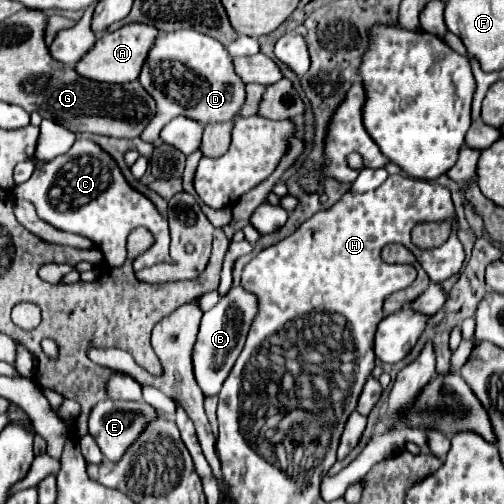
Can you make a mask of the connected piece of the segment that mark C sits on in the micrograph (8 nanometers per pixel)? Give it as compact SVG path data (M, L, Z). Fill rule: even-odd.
M76 140L66 154L46 162L44 168L34 170L30 180L14 186L12 192L16 200L32 202L38 210L38 216L58 230L90 238L110 268L124 264L126 238L138 226L148 228L154 234L156 244L134 260L134 270L142 270L156 262L168 260L168 220L158 214L154 204L144 194L136 192L124 180L116 162L92 140Z

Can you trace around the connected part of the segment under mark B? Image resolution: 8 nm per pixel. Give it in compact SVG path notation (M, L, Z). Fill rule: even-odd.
M236 286L224 298L220 298L220 302L212 310L208 310L202 316L198 338L192 348L192 370L196 376L196 384L200 386L204 396L216 396L220 392L222 382L226 380L228 372L232 370L236 358L242 352L244 332L248 332L254 314L256 314L256 298L244 292L244 288Z

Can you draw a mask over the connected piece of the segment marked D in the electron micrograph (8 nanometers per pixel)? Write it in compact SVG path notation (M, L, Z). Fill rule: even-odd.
M192 28L160 32L156 36L156 44L152 44L148 52L148 58L144 60L138 80L156 100L156 116L142 132L144 140L148 134L154 136L148 142L158 140L160 130L176 116L188 116L202 126L230 122L246 100L246 84L234 72L232 58L224 46Z

